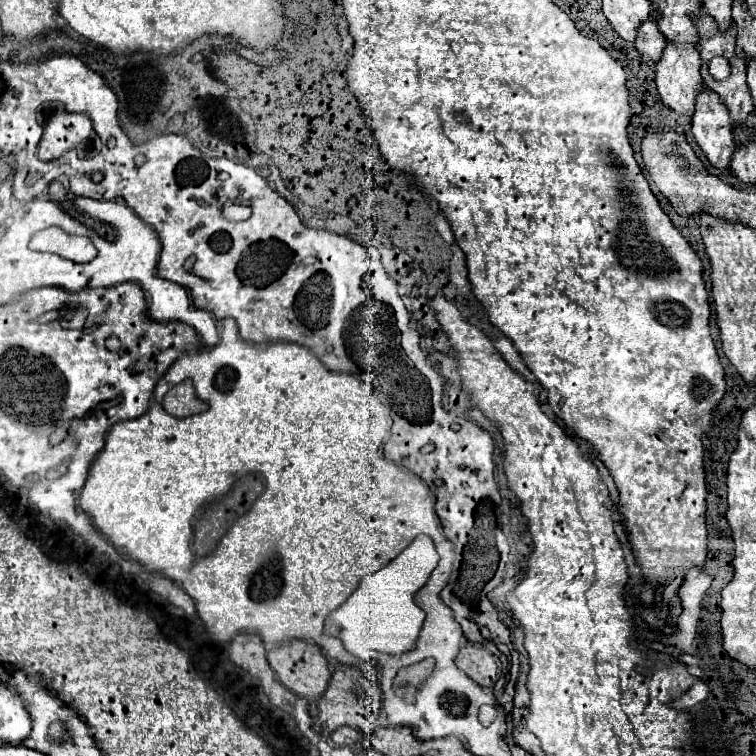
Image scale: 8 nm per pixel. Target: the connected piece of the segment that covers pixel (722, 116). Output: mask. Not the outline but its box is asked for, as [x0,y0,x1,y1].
[692,88,736,170]

